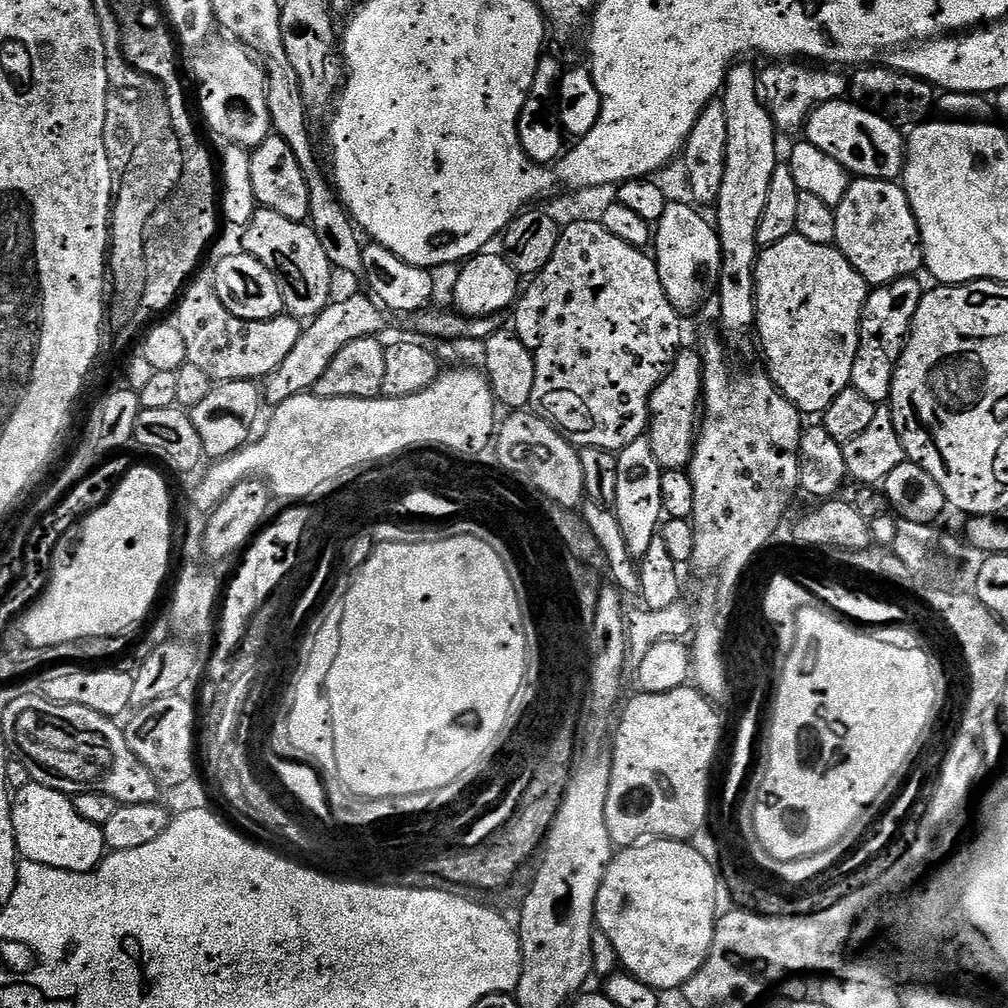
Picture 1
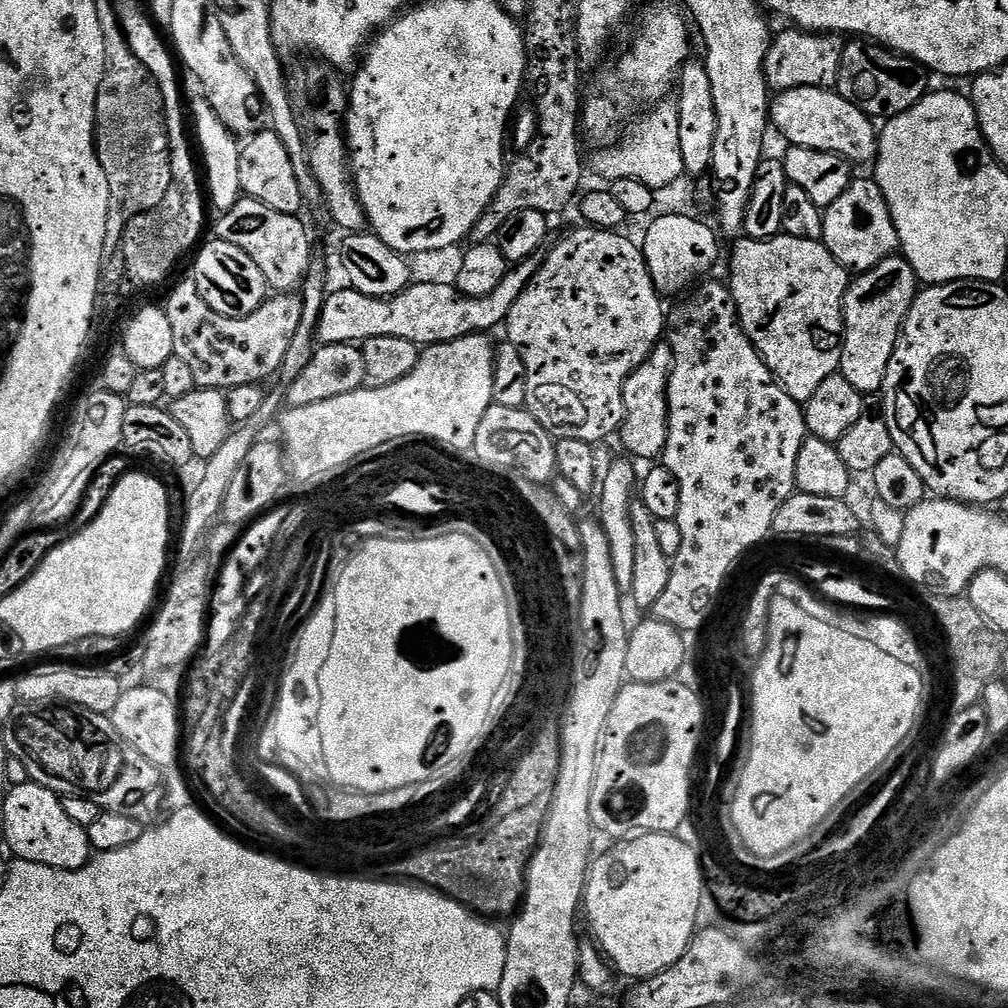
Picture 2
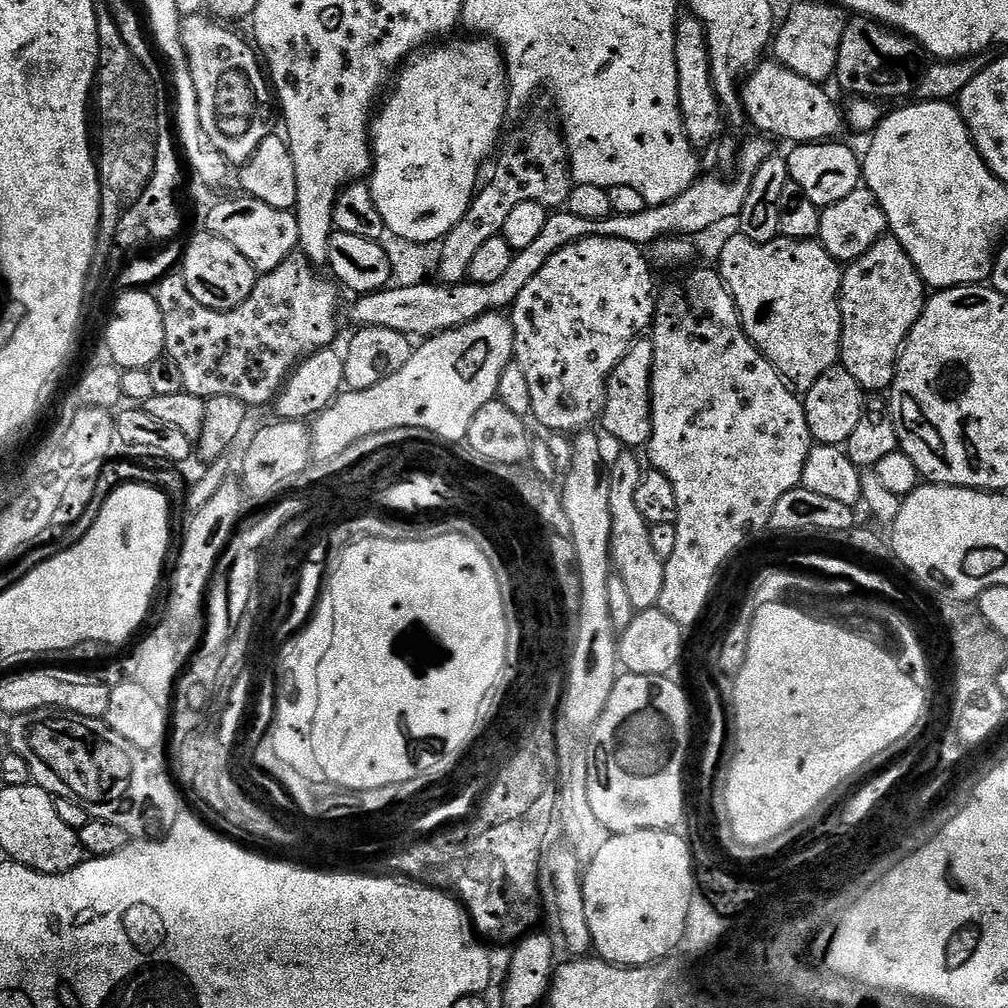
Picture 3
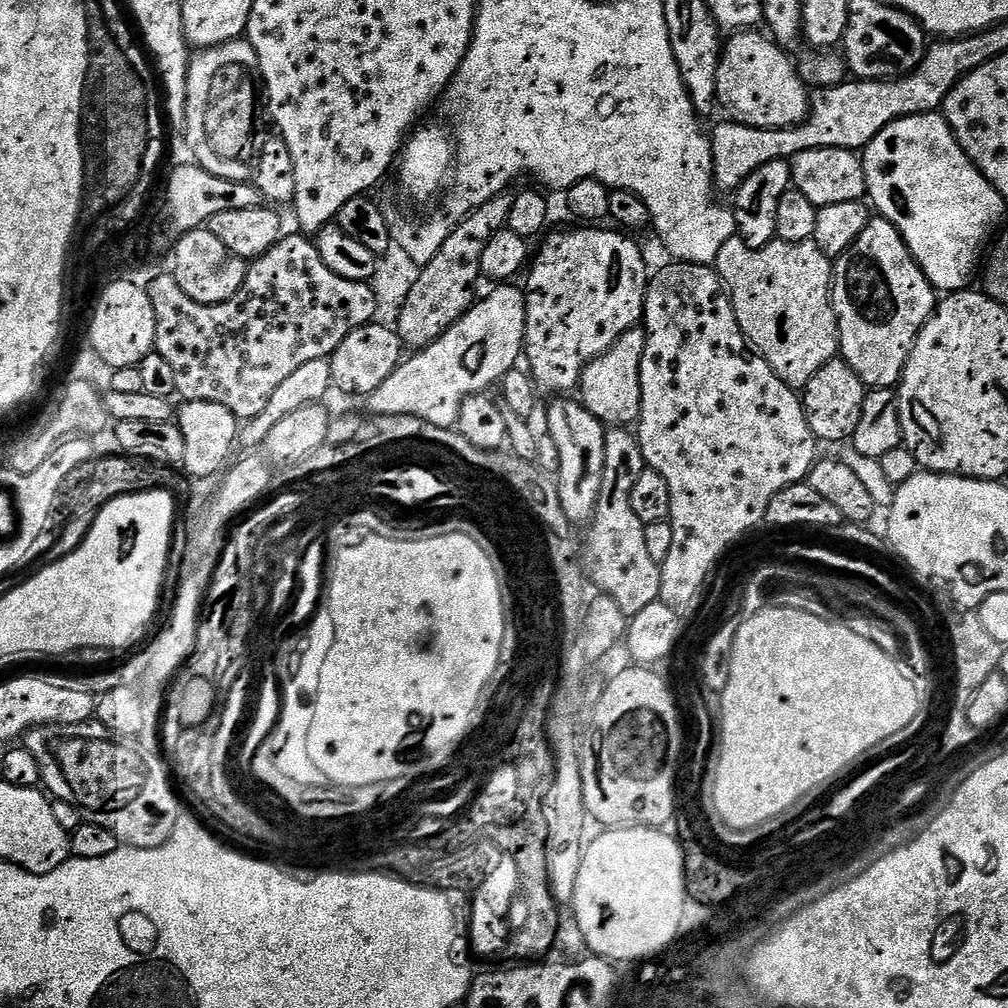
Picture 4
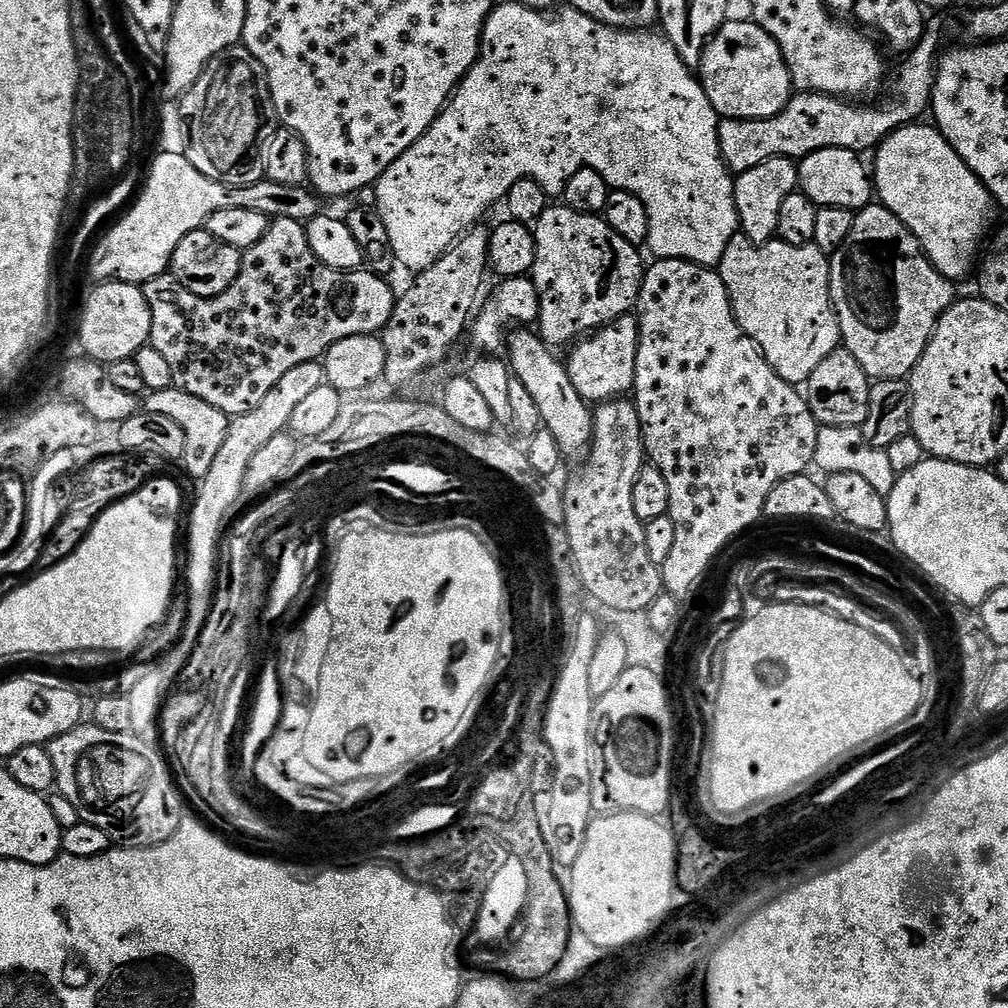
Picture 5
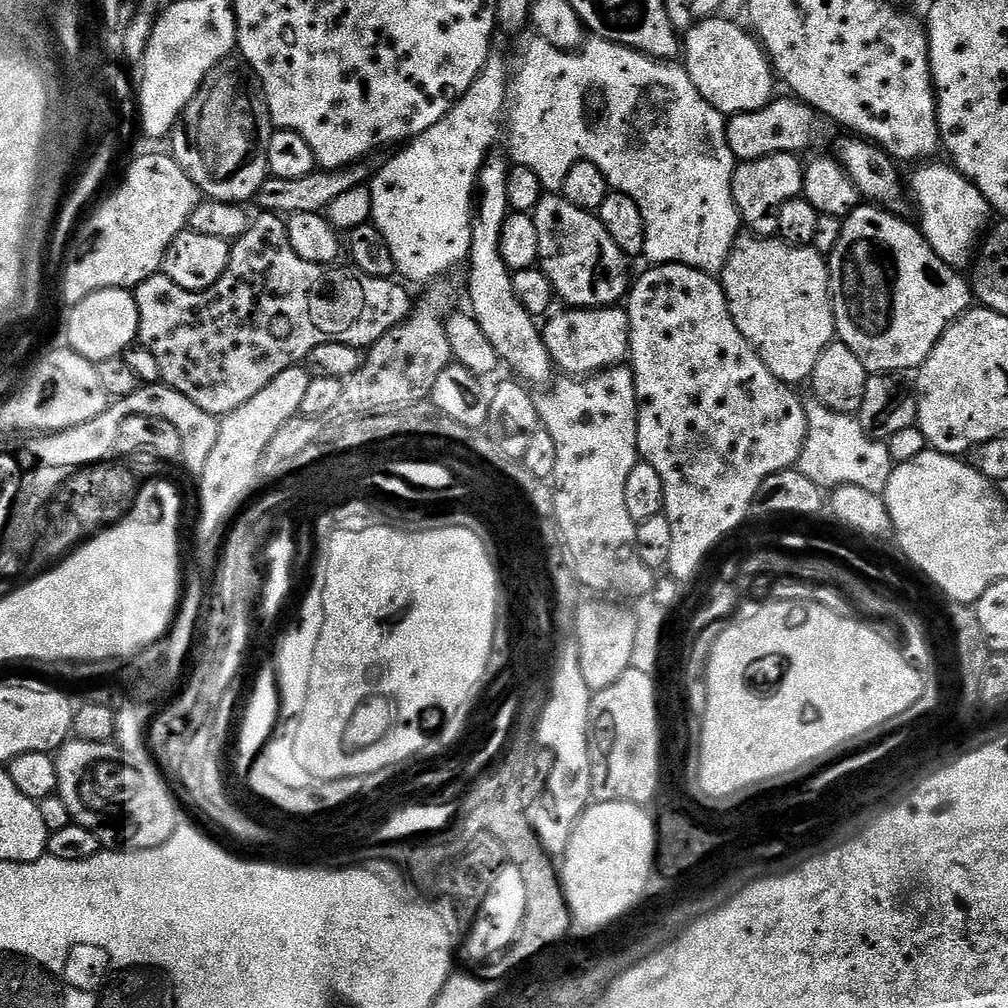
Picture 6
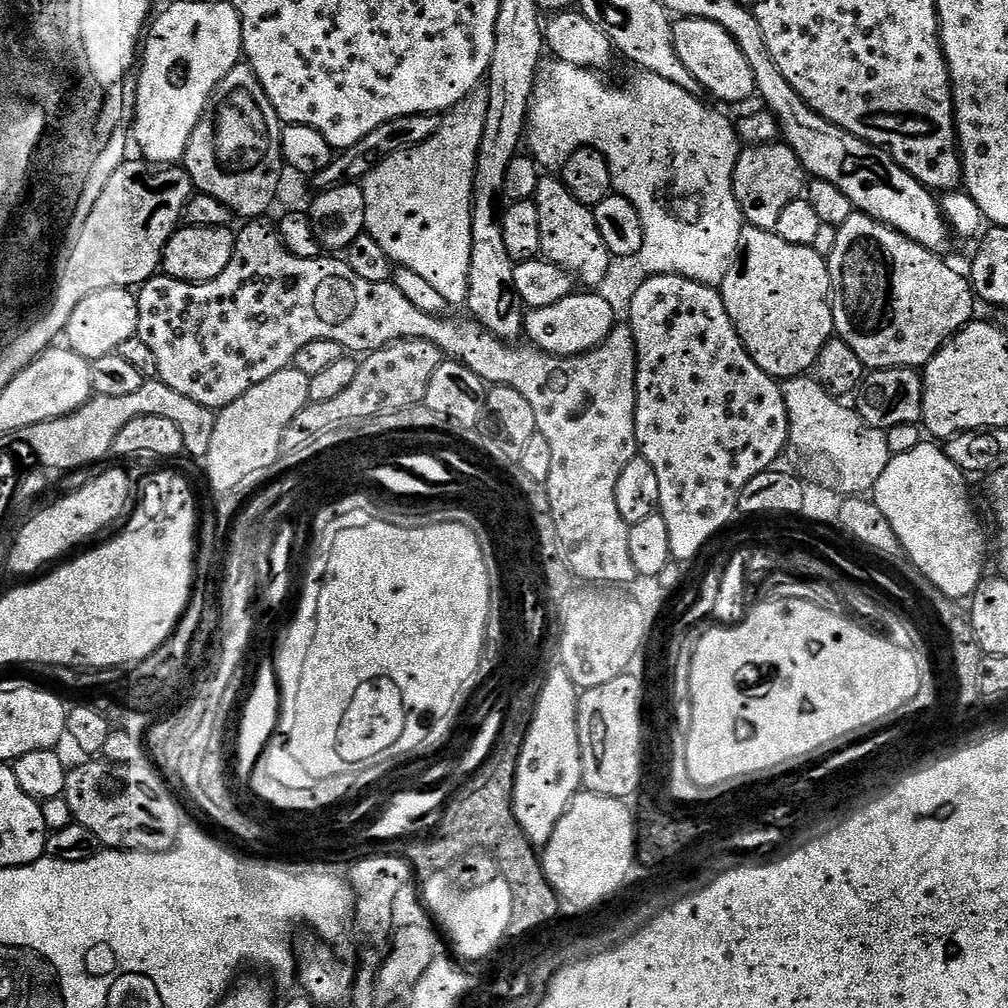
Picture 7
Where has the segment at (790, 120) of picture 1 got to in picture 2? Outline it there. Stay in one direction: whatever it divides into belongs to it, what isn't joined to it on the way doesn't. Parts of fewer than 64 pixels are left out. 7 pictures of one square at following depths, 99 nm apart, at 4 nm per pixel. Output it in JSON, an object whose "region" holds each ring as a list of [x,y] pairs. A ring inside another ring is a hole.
{"region":[[[795,26],[785,27],[785,32],[776,32],[772,37],[772,45],[768,47],[764,63],[764,77],[769,89],[779,94],[795,88],[835,89],[840,79],[842,54],[845,41],[836,34],[805,32]]]}

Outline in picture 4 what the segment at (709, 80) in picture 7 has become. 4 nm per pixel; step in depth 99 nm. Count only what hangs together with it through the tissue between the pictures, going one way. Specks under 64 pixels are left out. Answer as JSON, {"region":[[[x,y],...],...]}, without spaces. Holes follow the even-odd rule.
{"region":[[[745,30],[729,35],[723,45],[718,66],[719,107],[729,112],[731,119],[738,124],[754,126],[755,128],[793,128],[808,116],[809,89],[800,76],[800,69],[787,56],[785,49],[769,38],[763,31]]]}

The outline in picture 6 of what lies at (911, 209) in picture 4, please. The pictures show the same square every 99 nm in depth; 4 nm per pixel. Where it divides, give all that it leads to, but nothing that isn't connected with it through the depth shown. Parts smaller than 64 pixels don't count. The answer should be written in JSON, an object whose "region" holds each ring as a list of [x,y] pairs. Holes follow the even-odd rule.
{"region":[[[924,162],[912,176],[912,200],[920,211],[918,227],[926,242],[951,268],[969,267],[986,229],[989,227],[990,209],[986,198],[951,163]]]}

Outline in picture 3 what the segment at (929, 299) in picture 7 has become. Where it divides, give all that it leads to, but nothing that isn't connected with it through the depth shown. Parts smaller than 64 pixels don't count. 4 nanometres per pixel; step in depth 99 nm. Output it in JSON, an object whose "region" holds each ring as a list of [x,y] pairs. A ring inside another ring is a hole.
{"region":[[[885,234],[880,241],[862,258],[851,261],[843,269],[840,281],[840,317],[842,318],[842,334],[840,335],[839,363],[854,379],[863,386],[865,393],[880,392],[891,389],[892,380],[896,377],[896,361],[904,350],[910,330],[918,322],[926,303],[926,285],[918,274],[912,259],[906,254],[896,237]]]}

